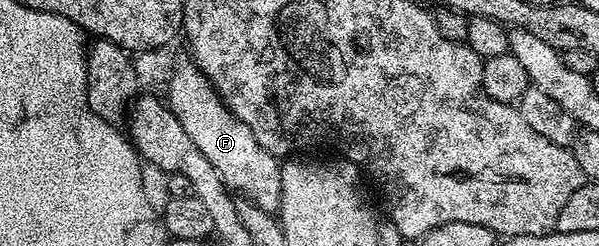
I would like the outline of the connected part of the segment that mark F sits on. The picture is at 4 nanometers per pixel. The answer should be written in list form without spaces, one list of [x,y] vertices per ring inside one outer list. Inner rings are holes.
[[[188,64],[182,69],[181,67],[174,68],[173,76],[169,78],[167,84],[169,108],[178,117],[179,123],[187,131],[188,137],[203,151],[204,158],[215,167],[215,171],[219,173],[229,189],[236,191],[242,198],[253,201],[263,211],[276,214],[281,207],[282,162],[274,154],[268,153],[259,143],[259,139],[255,139],[255,135],[251,135],[249,128],[225,106],[225,102],[217,93],[217,88],[203,76],[196,64]]]

